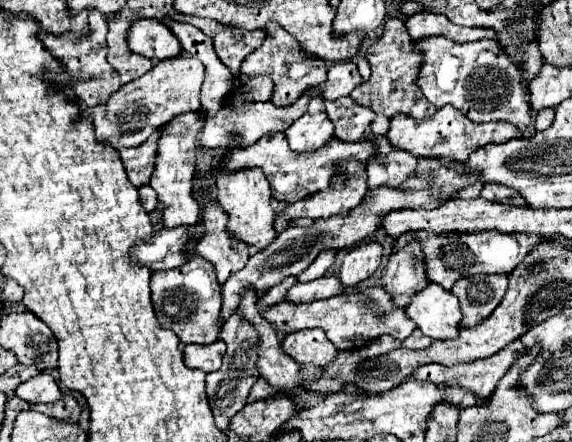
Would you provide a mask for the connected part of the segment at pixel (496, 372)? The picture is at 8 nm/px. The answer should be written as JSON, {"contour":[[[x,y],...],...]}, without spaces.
{"contour":[[[514,340],[506,348],[502,348],[494,356],[490,356],[490,358],[472,360],[470,364],[456,364],[456,366],[450,366],[450,368],[448,366],[442,366],[442,364],[424,364],[422,368],[416,368],[410,378],[414,378],[414,380],[430,380],[432,384],[446,386],[446,388],[466,388],[466,390],[472,390],[476,396],[486,398],[486,396],[490,396],[490,392],[494,392],[498,380],[512,366],[512,362],[516,360],[516,354],[518,352],[524,352],[524,348],[522,348],[522,344],[518,340]]]}

